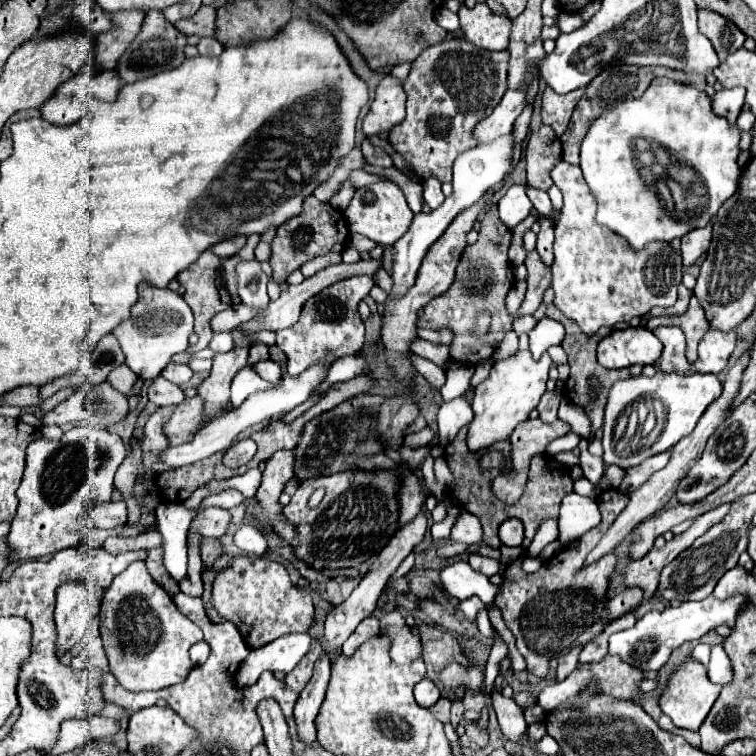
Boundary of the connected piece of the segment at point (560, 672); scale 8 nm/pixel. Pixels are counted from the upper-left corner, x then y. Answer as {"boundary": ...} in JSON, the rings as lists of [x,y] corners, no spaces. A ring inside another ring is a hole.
{"boundary":[[[579,643],[576,647],[573,647],[569,653],[565,653],[565,655],[561,655],[559,657],[559,667],[557,667],[557,681],[563,681],[573,669],[577,669],[577,665],[579,665],[579,653],[581,653],[581,649],[585,644]]]}

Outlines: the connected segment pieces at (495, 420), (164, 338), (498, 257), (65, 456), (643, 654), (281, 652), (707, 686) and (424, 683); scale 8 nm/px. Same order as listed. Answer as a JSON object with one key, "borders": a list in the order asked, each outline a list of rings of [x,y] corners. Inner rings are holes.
{"borders":[[[[517,351],[513,357],[493,363],[489,377],[475,387],[475,397],[471,403],[473,421],[469,423],[467,433],[467,447],[471,453],[489,449],[493,443],[505,441],[519,423],[529,419],[529,413],[537,407],[545,391],[549,369],[549,355],[545,353],[539,361],[535,361],[531,357],[531,351]]],[[[143,281],[139,285],[139,301],[133,307],[131,321],[127,321],[127,325],[125,323],[119,325],[113,333],[119,339],[121,349],[125,353],[125,365],[129,365],[129,369],[133,373],[137,373],[137,377],[151,381],[163,371],[163,367],[171,361],[171,357],[175,353],[181,353],[187,349],[187,345],[189,345],[187,339],[193,333],[193,313],[179,293],[171,291],[169,287],[159,289],[159,287],[153,287],[151,283]],[[151,317],[161,317],[165,321],[163,327],[155,333],[141,333],[139,319],[149,321]]],[[[497,205],[489,207],[485,217],[481,219],[479,239],[475,241],[475,245],[469,245],[467,251],[463,251],[453,285],[439,297],[431,299],[423,309],[423,317],[419,317],[419,327],[451,327],[455,331],[455,339],[451,343],[451,357],[459,363],[485,363],[483,359],[489,359],[497,345],[503,341],[505,333],[511,331],[511,317],[505,307],[505,297],[515,283],[513,267],[507,257],[511,237],[513,233],[501,223],[497,215]],[[479,311],[487,311],[489,315],[493,315],[493,329],[489,329],[485,337],[473,337],[475,317]]],[[[73,427],[59,441],[39,437],[39,441],[31,441],[27,449],[27,467],[23,473],[21,487],[17,489],[19,507],[17,515],[11,521],[11,531],[7,535],[9,543],[9,561],[23,561],[23,559],[39,559],[43,555],[53,555],[61,549],[75,547],[83,539],[83,531],[89,527],[89,507],[93,503],[109,503],[113,493],[113,475],[117,467],[125,459],[125,443],[117,433],[105,429],[91,429],[91,427]]],[[[741,593],[731,595],[725,601],[717,599],[715,595],[709,595],[703,601],[687,601],[687,603],[681,603],[679,607],[665,607],[663,611],[651,611],[643,615],[631,629],[613,633],[609,653],[619,655],[623,661],[627,661],[635,669],[643,671],[643,663],[645,663],[645,671],[659,671],[667,663],[671,651],[683,645],[685,641],[701,639],[703,635],[707,635],[709,631],[715,631],[721,625],[733,627],[735,617],[749,601],[751,599]]],[[[291,633],[279,637],[259,649],[253,649],[249,657],[241,663],[237,671],[237,685],[253,685],[263,671],[283,671],[289,673],[307,655],[311,647],[309,633]]],[[[685,657],[685,661],[679,665],[679,669],[675,669],[671,673],[667,687],[663,689],[663,693],[659,697],[659,707],[665,715],[671,717],[671,721],[677,727],[697,731],[701,727],[703,719],[707,717],[707,713],[711,711],[713,703],[717,701],[719,691],[721,691],[721,685],[715,685],[715,683],[709,681],[707,667],[699,661],[695,661],[693,657]]],[[[421,679],[417,685],[415,685],[415,699],[421,707],[431,707],[439,701],[441,697],[441,689],[437,689],[437,685],[431,681],[431,679]]]]}

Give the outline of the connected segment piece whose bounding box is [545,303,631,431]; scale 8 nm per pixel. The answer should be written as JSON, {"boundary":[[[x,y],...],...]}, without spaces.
{"boundary":[[[553,303],[547,305],[545,317],[551,317],[551,319],[555,319],[555,321],[561,321],[561,323],[565,325],[565,331],[567,331],[565,341],[561,343],[561,347],[565,349],[565,353],[567,353],[567,357],[569,357],[569,367],[571,367],[571,375],[569,375],[569,379],[567,379],[567,383],[565,383],[565,397],[567,397],[571,403],[575,403],[575,405],[579,405],[579,407],[585,409],[585,413],[589,415],[589,419],[591,419],[591,423],[593,423],[593,429],[597,431],[597,429],[601,427],[601,423],[603,423],[603,413],[605,413],[607,395],[609,395],[609,391],[611,391],[611,385],[613,385],[615,381],[619,381],[619,379],[631,377],[631,373],[629,373],[629,369],[605,369],[605,367],[601,367],[601,365],[597,363],[595,349],[597,349],[599,339],[603,339],[603,337],[609,333],[607,327],[603,327],[597,335],[585,335],[585,333],[579,329],[579,325],[575,325],[571,319],[563,317],[563,313],[559,313],[559,309],[555,309]]]}

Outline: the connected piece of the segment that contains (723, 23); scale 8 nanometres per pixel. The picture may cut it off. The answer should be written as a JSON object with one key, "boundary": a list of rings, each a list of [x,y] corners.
{"boundary":[[[699,9],[699,31],[703,31],[703,35],[713,43],[719,61],[725,61],[729,53],[741,49],[745,41],[743,31],[733,25],[733,21],[707,9]]]}

